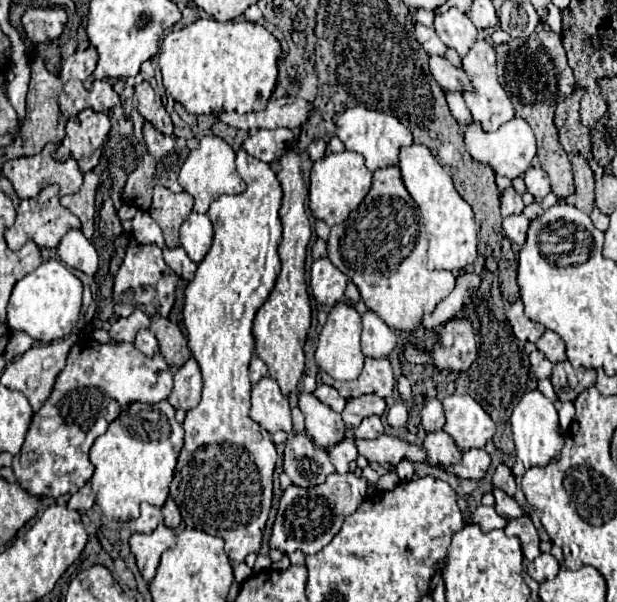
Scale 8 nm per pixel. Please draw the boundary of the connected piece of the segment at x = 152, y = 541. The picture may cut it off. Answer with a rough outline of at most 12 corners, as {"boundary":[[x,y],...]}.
{"boundary":[[160,523],[132,535],[130,551],[144,581],[156,575],[160,555],[174,547],[174,529]]}

